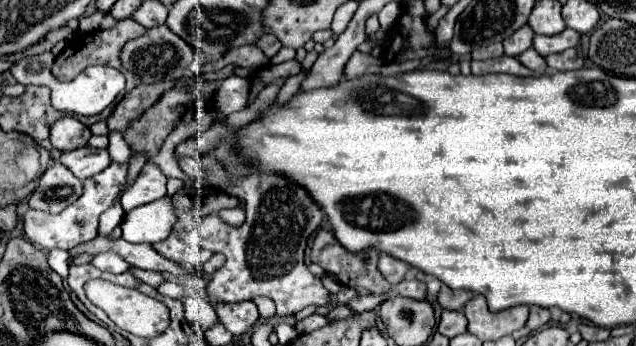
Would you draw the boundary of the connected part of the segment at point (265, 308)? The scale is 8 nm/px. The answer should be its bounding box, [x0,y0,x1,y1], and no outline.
[253,298,275,320]

